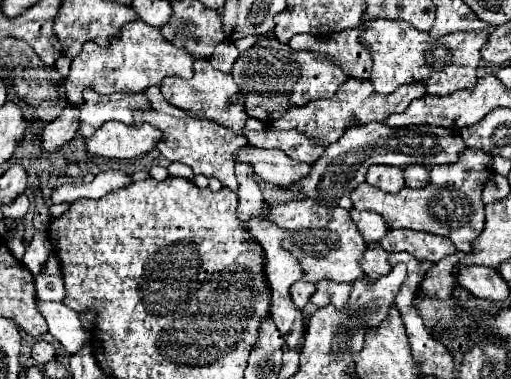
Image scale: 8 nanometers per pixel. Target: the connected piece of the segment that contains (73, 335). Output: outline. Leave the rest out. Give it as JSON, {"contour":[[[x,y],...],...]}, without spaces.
{"contour":[[[38,300],[38,310],[48,322],[50,343],[58,353],[64,353],[62,347],[64,346],[68,354],[76,354],[82,346],[90,344],[90,332],[82,326],[78,312],[70,310],[62,302],[42,302],[42,300]]]}

